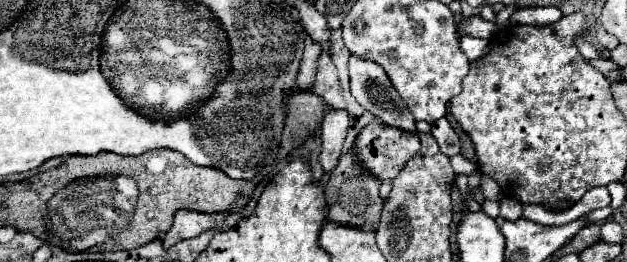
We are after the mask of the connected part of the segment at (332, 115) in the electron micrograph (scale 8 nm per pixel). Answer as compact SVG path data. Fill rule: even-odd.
M328 110L324 116L324 124L320 130L320 138L322 138L322 152L320 152L320 164L324 168L324 172L332 172L340 160L340 152L342 152L342 144L348 132L348 114L344 110Z

